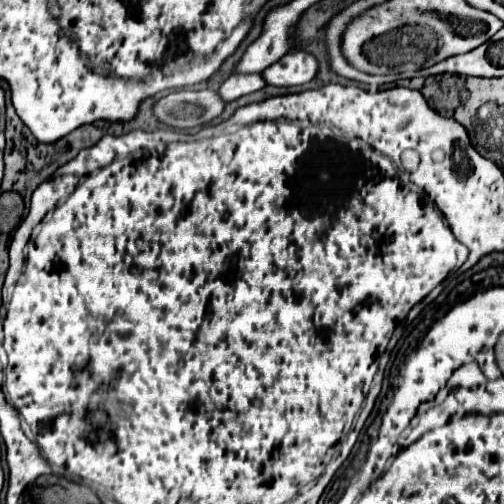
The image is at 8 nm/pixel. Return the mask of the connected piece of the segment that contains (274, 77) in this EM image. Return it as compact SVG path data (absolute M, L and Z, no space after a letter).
M290 52L262 72L268 86L300 86L310 82L318 72L318 62L306 52Z

